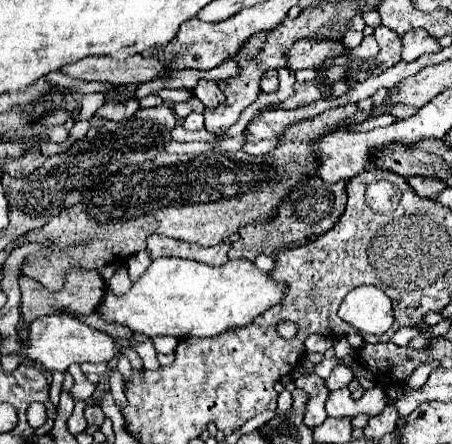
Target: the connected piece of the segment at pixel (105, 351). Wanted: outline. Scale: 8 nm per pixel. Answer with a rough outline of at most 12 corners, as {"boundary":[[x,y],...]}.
{"boundary":[[64,313],[32,321],[24,353],[44,369],[110,361],[110,335]]}

